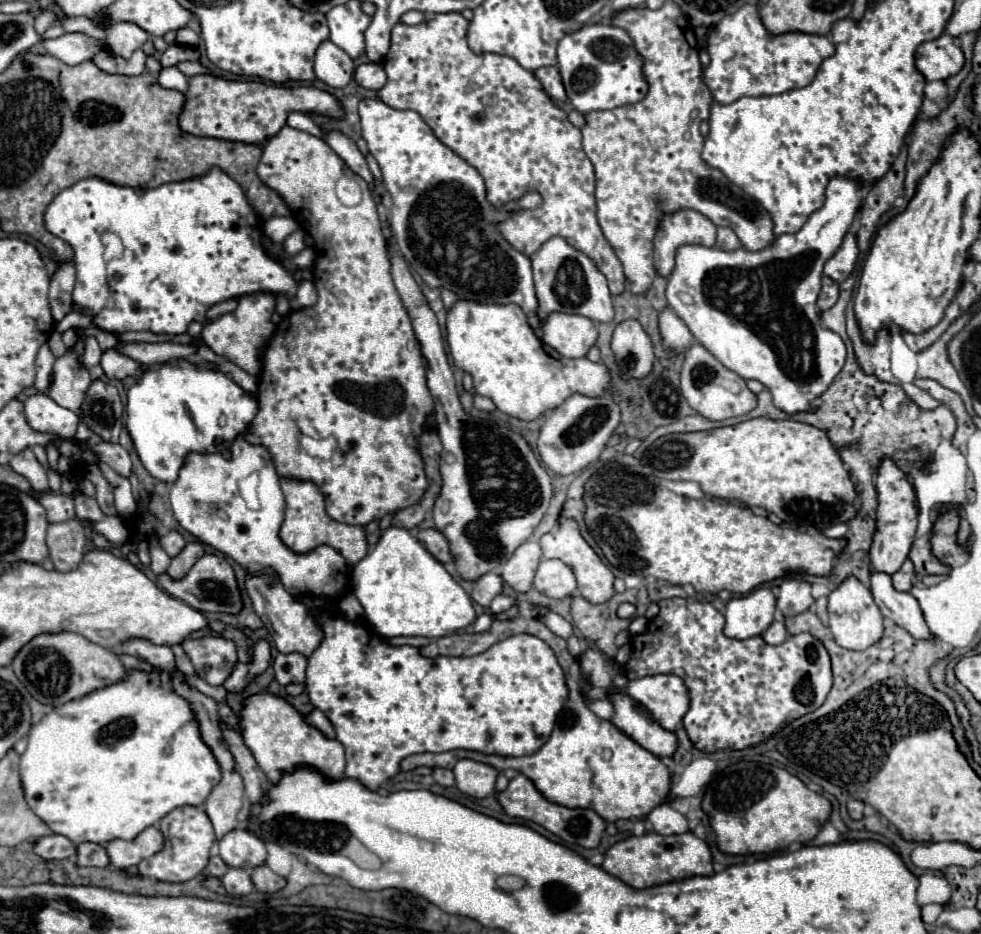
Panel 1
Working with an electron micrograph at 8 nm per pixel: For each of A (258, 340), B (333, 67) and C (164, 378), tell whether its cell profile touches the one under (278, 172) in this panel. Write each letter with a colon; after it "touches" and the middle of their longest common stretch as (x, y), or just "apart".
A: touches (263, 350)
B: apart
C: touches (254, 416)

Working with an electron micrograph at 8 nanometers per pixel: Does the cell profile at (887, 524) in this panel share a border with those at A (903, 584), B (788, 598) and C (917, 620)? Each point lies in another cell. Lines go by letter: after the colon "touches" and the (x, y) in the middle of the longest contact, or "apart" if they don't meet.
A: touches (900, 566)
B: apart
C: touches (882, 571)

